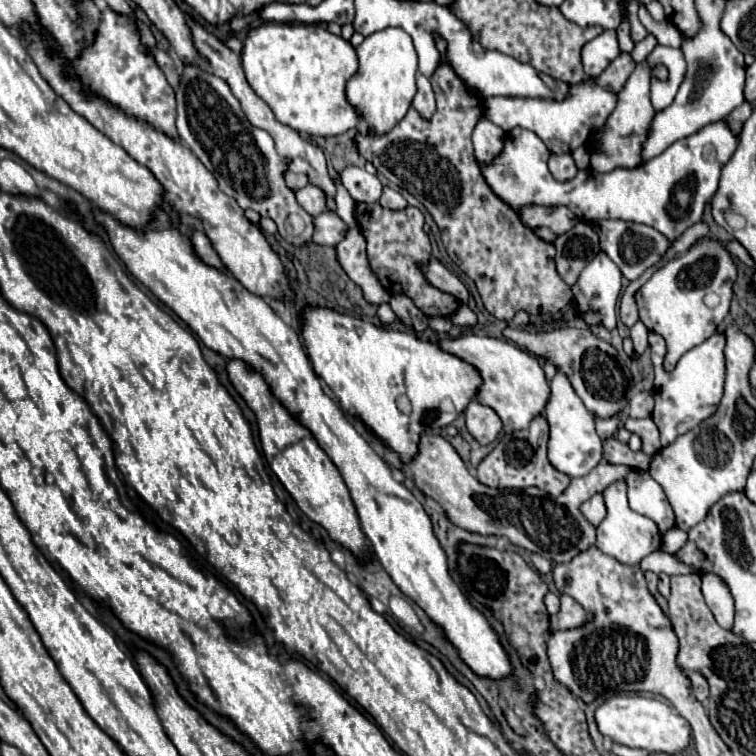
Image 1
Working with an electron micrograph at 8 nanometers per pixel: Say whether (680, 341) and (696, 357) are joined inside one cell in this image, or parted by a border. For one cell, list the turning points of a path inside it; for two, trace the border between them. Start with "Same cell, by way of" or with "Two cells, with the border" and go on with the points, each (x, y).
Two cells, with the border (670, 370), (674, 369), (679, 358), (685, 352), (698, 346), (707, 338), (710, 338), (712, 334)

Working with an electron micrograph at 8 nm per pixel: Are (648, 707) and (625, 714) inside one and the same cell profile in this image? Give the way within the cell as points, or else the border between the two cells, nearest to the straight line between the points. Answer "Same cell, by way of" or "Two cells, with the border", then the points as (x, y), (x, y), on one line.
Same cell, by way of (637, 704)

